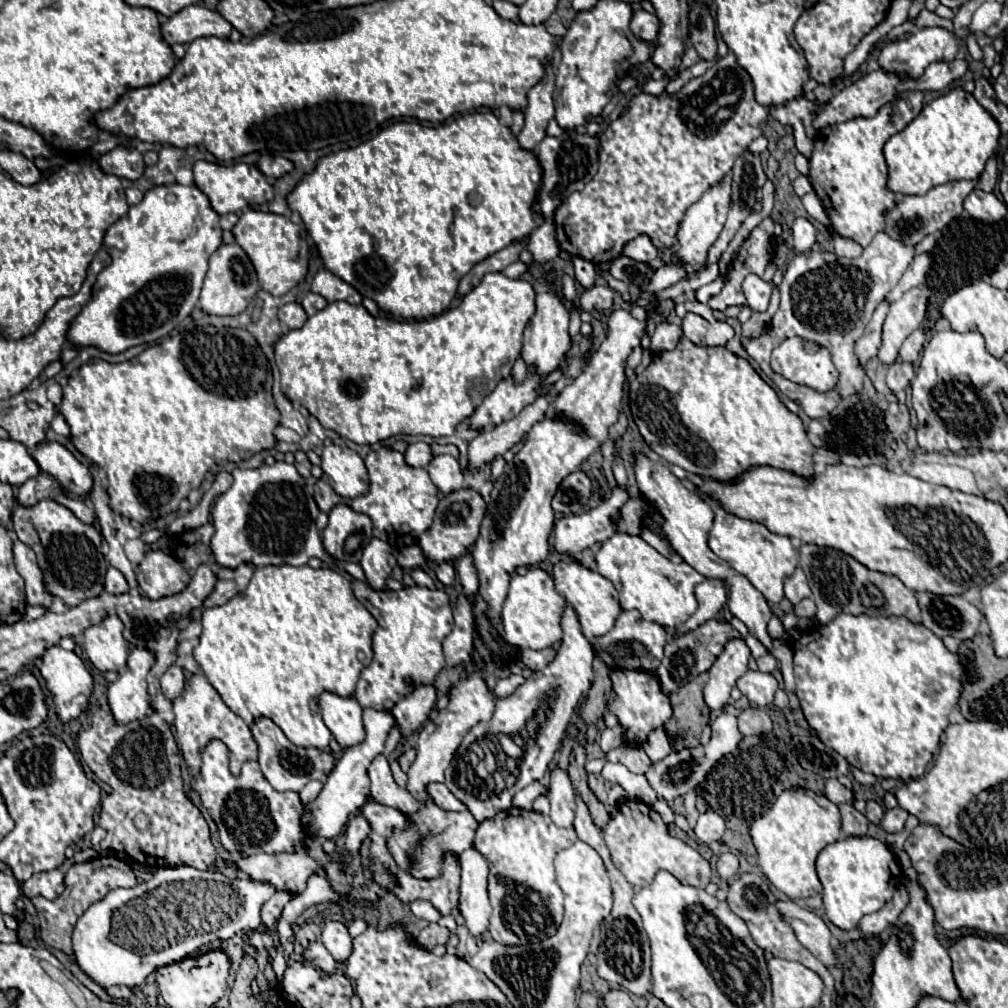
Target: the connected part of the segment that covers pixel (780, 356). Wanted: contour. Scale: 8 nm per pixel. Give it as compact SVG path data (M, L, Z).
M788 338L772 352L772 368L784 378L826 392L838 382L838 372L830 360L830 352L820 348L808 352L802 338Z

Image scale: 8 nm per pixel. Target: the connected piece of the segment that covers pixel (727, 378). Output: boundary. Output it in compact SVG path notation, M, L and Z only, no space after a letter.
M680 338L680 342L676 344L674 350L662 350L662 352L652 352L652 362L630 382L630 412L632 412L632 418L642 434L642 438L646 440L646 444L656 452L660 454L662 458L666 458L668 462L672 464L678 464L680 468L684 468L686 472L690 474L696 474L696 476L704 476L704 478L714 478L714 480L722 480L722 482L728 482L728 480L734 480L736 476L740 476L744 470L752 468L752 466L774 466L774 468L782 468L782 470L790 470L790 472L796 472L800 476L806 476L810 478L814 474L814 462L812 462L812 454L814 454L814 446L810 444L808 436L806 436L806 430L802 426L802 420L792 414L784 404L782 400L778 398L776 390L770 388L760 376L758 372L750 366L750 362L746 358L740 358L736 354L732 354L730 350L726 350L724 346L696 346L694 342L688 342L688 338Z

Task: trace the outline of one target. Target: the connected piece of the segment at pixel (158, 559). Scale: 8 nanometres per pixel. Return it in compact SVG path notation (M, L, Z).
M152 550L138 566L138 584L150 600L158 600L184 590L188 586L188 574L178 560L162 550Z

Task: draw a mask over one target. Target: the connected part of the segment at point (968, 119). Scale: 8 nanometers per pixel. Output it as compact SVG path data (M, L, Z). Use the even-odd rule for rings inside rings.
M954 88L948 94L932 100L924 110L898 134L884 144L884 156L888 164L888 190L894 194L926 194L930 188L954 182L954 180L976 180L984 170L988 158L992 158L1000 138L996 120L974 100L972 94L962 88Z

